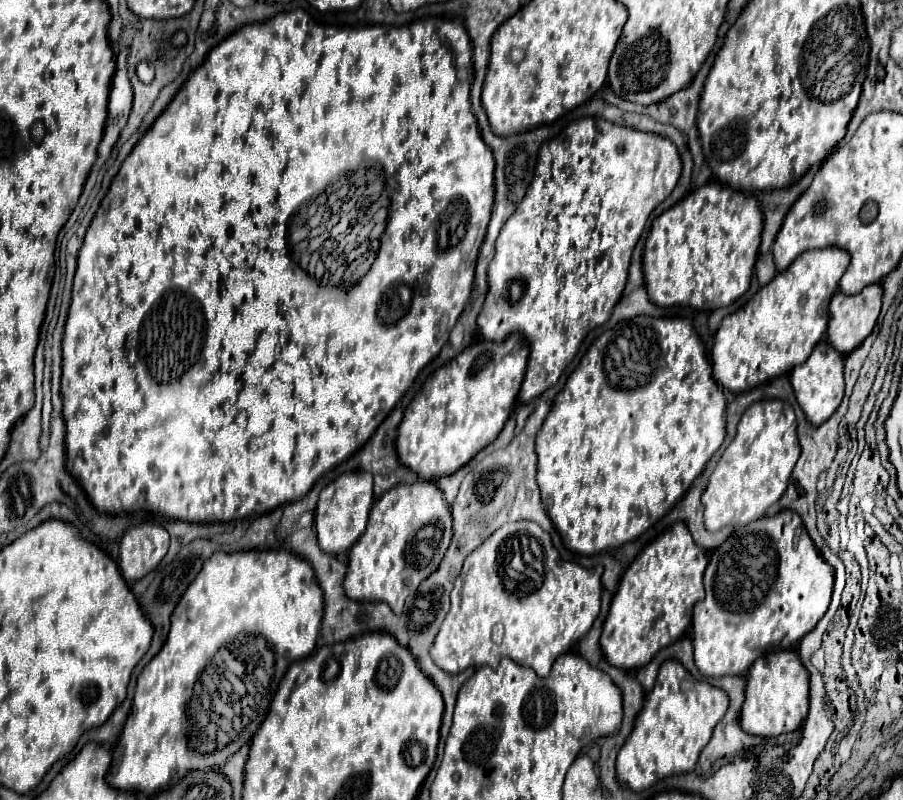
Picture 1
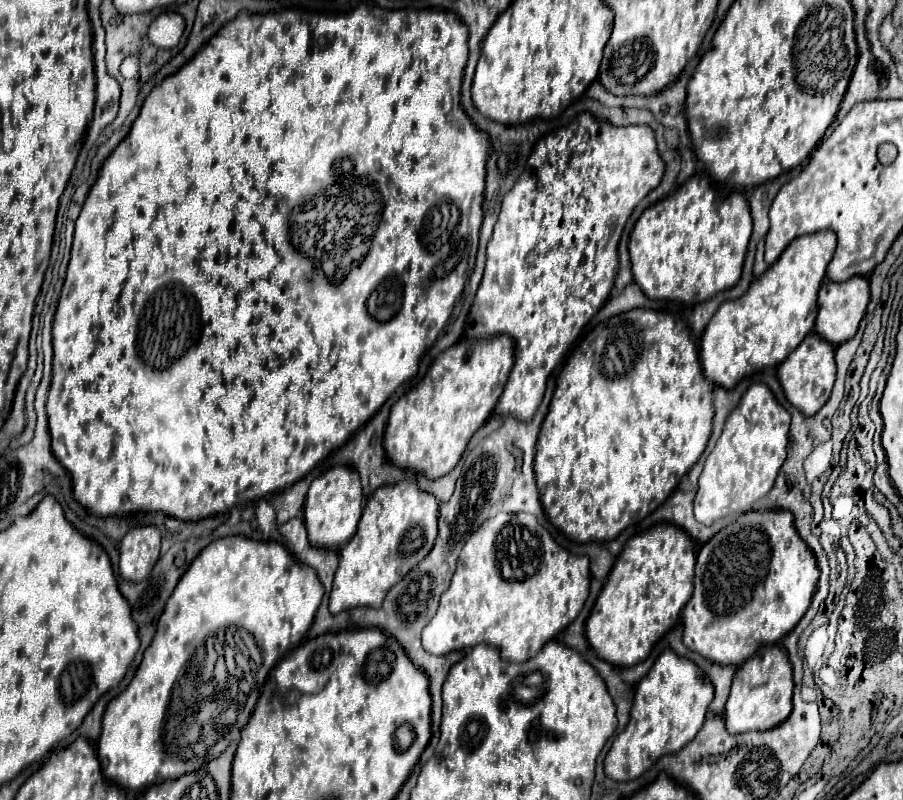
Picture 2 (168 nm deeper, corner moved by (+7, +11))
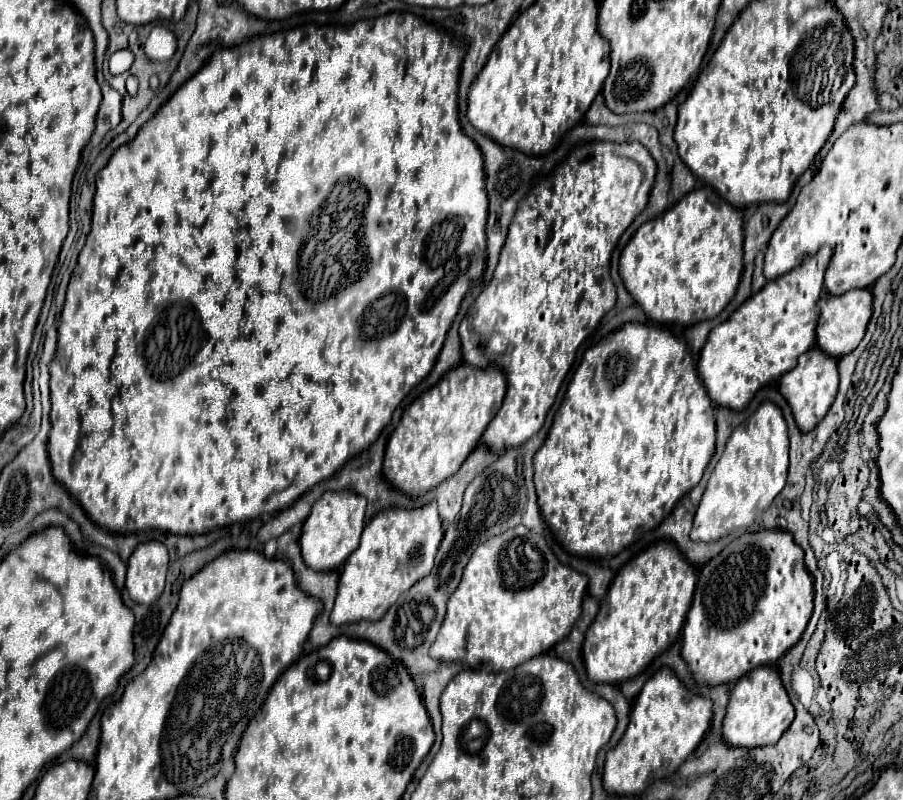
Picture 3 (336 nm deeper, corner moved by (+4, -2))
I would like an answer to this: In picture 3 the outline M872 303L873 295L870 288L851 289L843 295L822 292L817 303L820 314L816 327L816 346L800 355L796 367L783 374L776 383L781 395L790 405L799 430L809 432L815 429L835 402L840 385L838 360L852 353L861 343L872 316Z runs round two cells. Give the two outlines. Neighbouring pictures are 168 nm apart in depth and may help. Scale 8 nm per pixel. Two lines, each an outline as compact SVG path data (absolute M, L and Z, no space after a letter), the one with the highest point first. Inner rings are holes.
M870 288L851 289L843 295L830 295L828 292L822 292L817 303L820 314L816 327L816 346L819 346L823 353L837 360L852 353L865 335L872 316L872 303L873 295Z
M812 346L800 355L796 367L783 374L776 383L781 395L790 405L799 430L804 432L815 429L815 426L827 415L829 408L835 402L839 385L838 360L823 353L819 346Z

